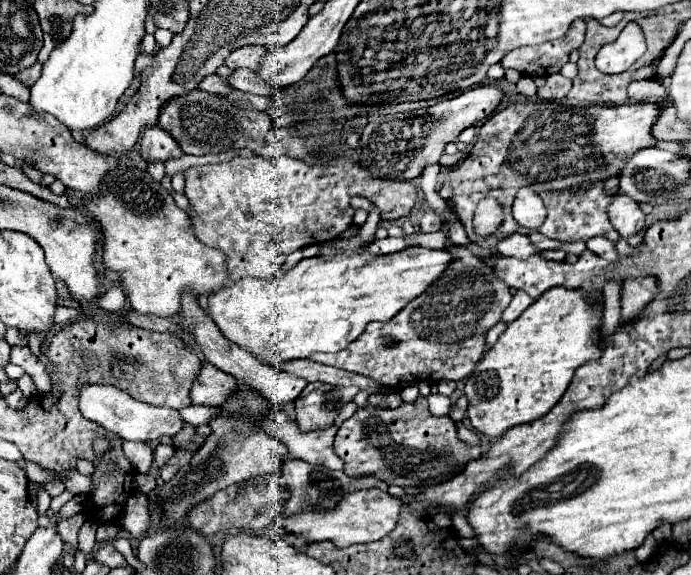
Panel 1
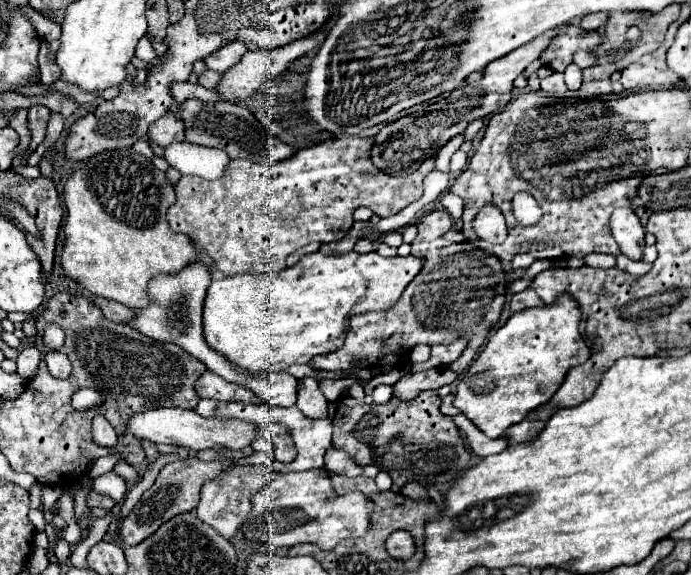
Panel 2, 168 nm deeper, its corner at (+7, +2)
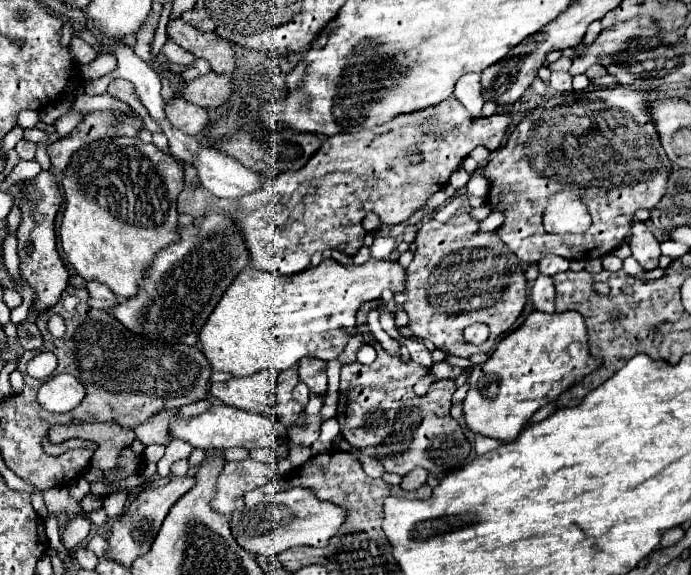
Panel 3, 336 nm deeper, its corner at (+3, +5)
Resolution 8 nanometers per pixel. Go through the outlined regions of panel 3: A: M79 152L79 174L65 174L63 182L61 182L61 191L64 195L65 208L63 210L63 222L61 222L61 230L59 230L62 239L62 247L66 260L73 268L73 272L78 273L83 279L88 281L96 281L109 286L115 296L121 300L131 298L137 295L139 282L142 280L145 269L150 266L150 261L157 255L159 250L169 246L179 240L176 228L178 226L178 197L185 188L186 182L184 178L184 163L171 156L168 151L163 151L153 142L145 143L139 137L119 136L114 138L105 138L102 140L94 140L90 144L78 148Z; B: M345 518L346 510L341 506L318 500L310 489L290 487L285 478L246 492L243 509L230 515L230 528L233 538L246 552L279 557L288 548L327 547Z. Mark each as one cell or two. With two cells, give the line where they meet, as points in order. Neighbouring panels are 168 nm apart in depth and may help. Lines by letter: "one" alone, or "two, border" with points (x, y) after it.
A: one
B: one

